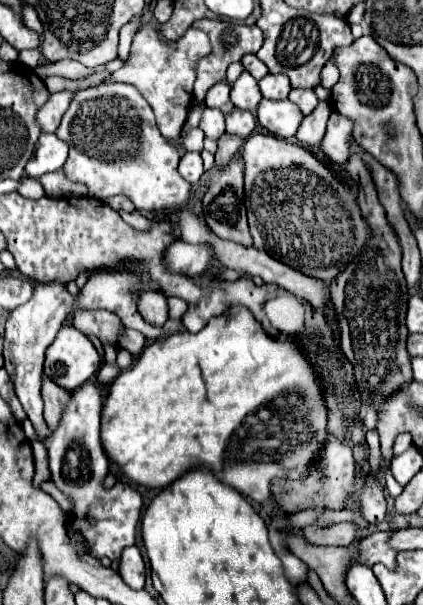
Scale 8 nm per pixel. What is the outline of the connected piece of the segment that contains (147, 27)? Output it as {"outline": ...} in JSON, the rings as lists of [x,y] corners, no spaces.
{"outline":[[[144,24],[134,36],[130,56],[128,60],[124,60],[124,66],[112,72],[102,82],[114,80],[114,82],[128,82],[136,86],[142,92],[142,96],[148,100],[148,104],[152,106],[162,136],[168,140],[178,140],[180,130],[188,118],[188,112],[194,100],[192,86],[196,80],[196,64],[200,58],[208,56],[208,52],[212,52],[210,40],[206,32],[202,32],[196,26],[190,26],[184,32],[184,36],[174,42],[174,48],[172,48],[172,42],[164,40],[164,36],[154,28],[154,24]]]}

